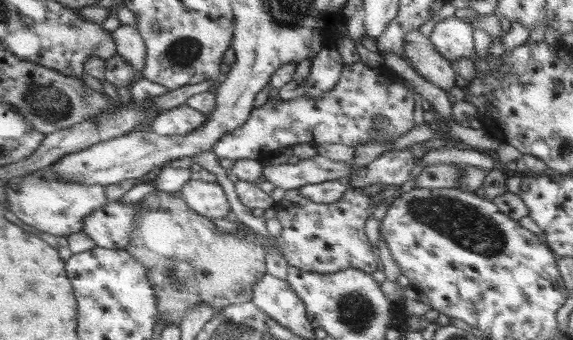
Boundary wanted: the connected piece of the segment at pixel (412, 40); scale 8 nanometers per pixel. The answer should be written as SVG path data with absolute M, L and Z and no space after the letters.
M418 31L410 33L406 37L406 47L404 47L404 57L410 63L412 71L418 73L424 81L428 81L434 89L440 89L448 93L454 83L454 71L450 67L450 61L444 59L432 45L428 37L422 37Z

